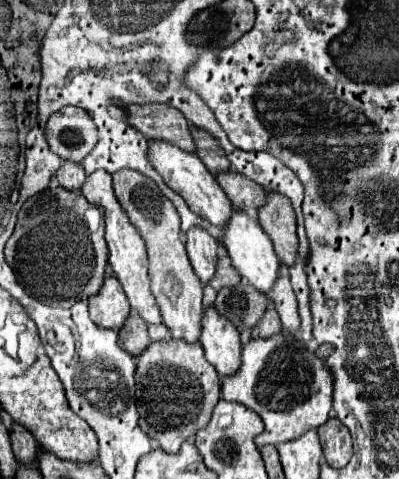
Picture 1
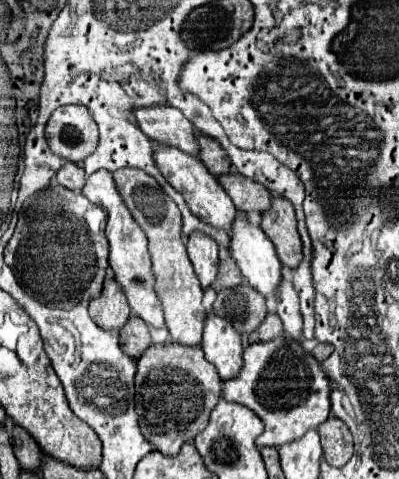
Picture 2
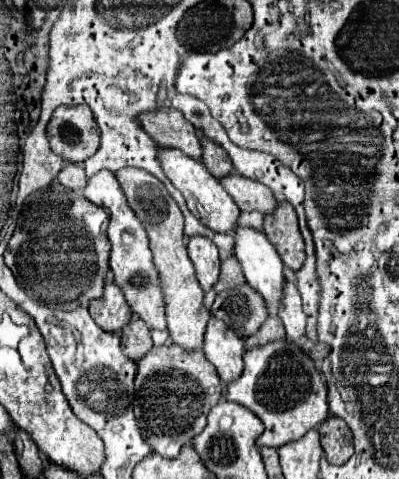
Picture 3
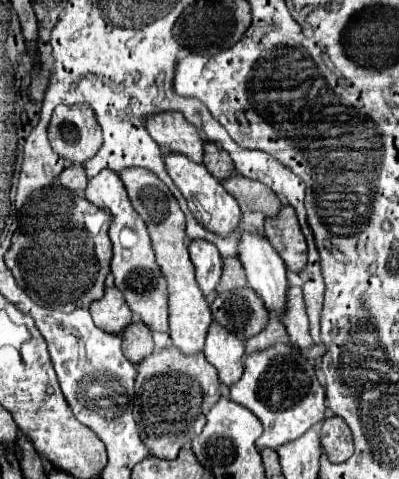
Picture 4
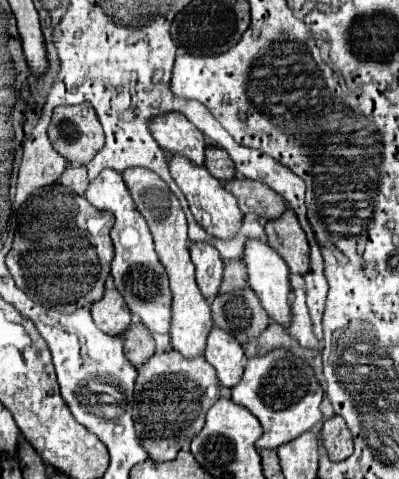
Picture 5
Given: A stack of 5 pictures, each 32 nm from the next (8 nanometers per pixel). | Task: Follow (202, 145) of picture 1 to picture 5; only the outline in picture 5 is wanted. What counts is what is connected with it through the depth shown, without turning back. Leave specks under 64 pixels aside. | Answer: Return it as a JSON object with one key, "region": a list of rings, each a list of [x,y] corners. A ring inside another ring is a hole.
{"region":[[[208,146],[206,148],[206,158],[204,158],[204,166],[208,168],[208,172],[218,178],[220,182],[228,182],[234,178],[236,170],[234,170],[234,164],[228,156],[228,152],[216,148],[216,146]]]}

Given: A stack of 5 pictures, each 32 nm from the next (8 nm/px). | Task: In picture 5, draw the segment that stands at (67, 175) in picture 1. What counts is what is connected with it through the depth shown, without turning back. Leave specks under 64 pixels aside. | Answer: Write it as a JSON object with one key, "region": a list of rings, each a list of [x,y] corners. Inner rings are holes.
{"region":[[[68,166],[62,176],[60,176],[60,184],[70,188],[76,194],[84,194],[88,188],[88,174],[84,166]]]}

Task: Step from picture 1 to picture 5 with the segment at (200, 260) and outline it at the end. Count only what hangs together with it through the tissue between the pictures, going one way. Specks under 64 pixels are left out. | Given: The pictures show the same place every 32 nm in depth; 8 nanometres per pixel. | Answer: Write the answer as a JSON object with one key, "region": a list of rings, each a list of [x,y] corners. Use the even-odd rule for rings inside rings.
{"region":[[[196,242],[190,244],[190,256],[196,266],[196,282],[204,298],[216,296],[222,282],[222,270],[224,270],[224,262],[218,250],[208,242]]]}

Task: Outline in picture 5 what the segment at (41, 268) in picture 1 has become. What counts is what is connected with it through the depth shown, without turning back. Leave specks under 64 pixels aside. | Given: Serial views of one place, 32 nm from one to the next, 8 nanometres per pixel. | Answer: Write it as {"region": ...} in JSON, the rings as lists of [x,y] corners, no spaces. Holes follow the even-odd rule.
{"region":[[[52,184],[48,188],[36,190],[20,208],[20,222],[14,234],[12,250],[6,256],[6,266],[20,290],[24,290],[36,304],[52,308],[58,312],[74,312],[78,308],[88,308],[104,294],[104,282],[110,274],[110,262],[114,256],[110,228],[114,218],[108,212],[94,208],[84,196],[72,190]]]}

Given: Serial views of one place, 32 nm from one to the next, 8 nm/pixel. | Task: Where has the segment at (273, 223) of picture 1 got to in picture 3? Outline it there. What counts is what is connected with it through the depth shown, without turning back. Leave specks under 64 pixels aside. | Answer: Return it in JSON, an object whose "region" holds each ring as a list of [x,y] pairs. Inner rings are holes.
{"region":[[[276,202],[272,214],[264,216],[264,234],[274,244],[282,262],[296,270],[304,262],[304,240],[298,230],[298,220],[292,204]]]}

